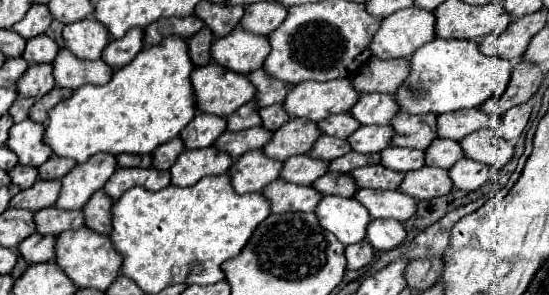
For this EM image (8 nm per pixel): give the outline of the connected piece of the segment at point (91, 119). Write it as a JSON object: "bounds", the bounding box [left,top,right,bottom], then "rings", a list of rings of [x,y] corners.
{"bounds":[44,37,196,163],"rings":[[[166,37],[166,41],[144,47],[132,63],[114,71],[112,79],[106,85],[84,85],[72,93],[66,101],[60,101],[48,115],[44,143],[52,149],[58,157],[70,157],[76,163],[88,161],[94,153],[130,153],[130,155],[150,155],[162,143],[178,137],[184,125],[196,115],[194,107],[194,93],[190,85],[190,73],[194,65],[188,57],[186,41],[180,37]]]}

